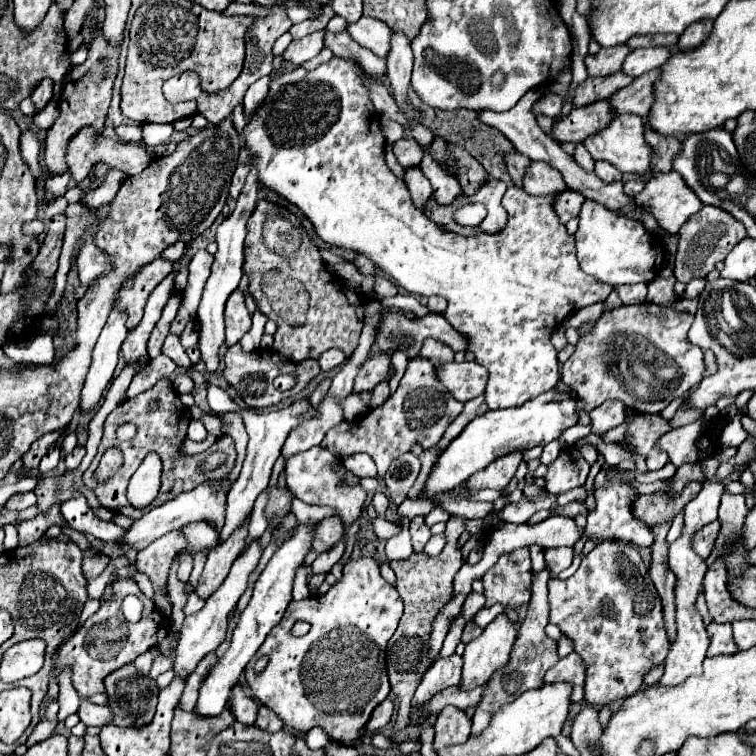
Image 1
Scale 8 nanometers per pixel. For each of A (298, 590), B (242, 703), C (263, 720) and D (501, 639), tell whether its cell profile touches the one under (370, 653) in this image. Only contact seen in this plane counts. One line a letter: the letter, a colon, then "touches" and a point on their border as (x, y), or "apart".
A: touches (303, 598)
B: touches (250, 695)
C: touches (273, 712)
D: apart

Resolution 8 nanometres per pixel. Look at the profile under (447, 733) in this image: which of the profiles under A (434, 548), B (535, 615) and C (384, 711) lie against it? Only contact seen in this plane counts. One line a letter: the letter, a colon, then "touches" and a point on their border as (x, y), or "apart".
A: apart
B: touches (471, 726)
C: apart

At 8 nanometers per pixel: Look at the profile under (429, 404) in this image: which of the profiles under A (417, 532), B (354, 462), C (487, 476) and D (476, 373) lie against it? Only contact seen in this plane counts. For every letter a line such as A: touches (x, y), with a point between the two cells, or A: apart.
A: apart
B: touches (369, 456)
C: apart
D: touches (444, 387)

